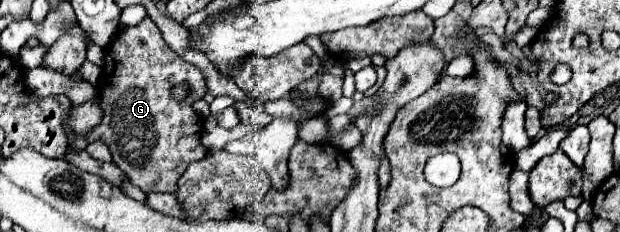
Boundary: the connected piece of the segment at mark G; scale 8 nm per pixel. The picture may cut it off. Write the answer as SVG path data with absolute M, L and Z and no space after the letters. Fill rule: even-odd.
M148 17L136 27L120 29L106 51L102 79L96 87L104 119L88 139L106 141L114 163L144 193L176 193L176 183L186 167L206 157L206 149L200 143L204 117L192 109L194 101L208 91L200 73L198 67L184 63L164 43L156 23ZM182 81L192 87L190 99L184 103L174 101L170 95L170 89Z

